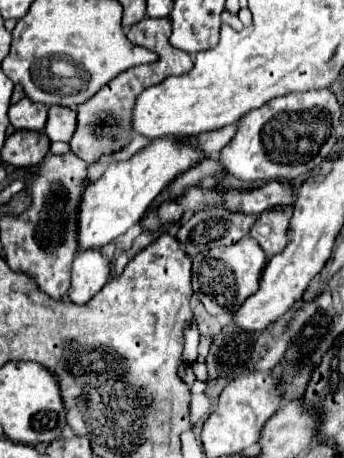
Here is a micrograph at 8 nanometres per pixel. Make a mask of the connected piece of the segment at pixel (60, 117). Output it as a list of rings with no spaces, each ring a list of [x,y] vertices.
[[[50,107],[44,133],[50,141],[70,141],[76,129],[76,113],[68,107]]]

